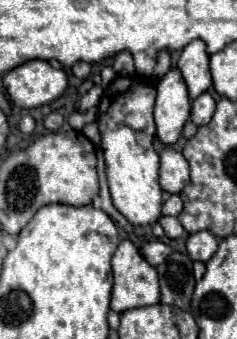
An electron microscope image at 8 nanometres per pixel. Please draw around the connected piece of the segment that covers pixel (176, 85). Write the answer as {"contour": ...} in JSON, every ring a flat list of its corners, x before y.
{"contour":[[177,68,169,70,157,82,155,88,157,88,157,98,153,114,155,114,157,138,165,146,171,146,183,134,183,126,189,120,191,100,187,94,187,86,181,78,181,72]]}

